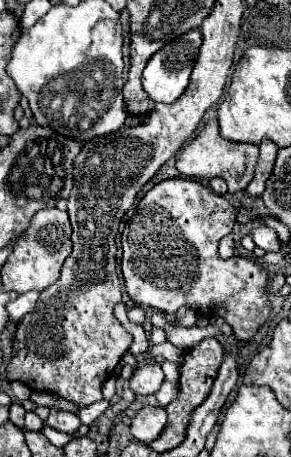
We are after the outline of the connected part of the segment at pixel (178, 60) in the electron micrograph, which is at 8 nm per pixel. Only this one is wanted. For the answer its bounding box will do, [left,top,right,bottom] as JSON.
[142,30,202,104]

